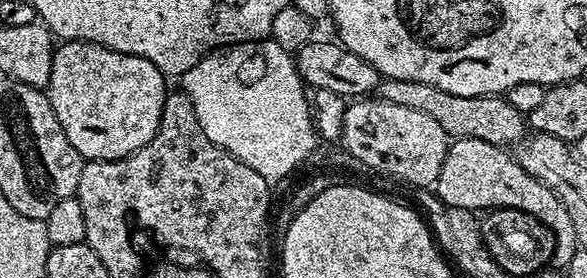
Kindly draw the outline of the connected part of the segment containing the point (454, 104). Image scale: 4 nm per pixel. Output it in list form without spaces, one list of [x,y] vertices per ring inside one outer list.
[[[384,79],[382,98],[394,105],[406,105],[406,109],[418,109],[418,113],[426,113],[426,117],[438,121],[438,125],[442,125],[444,132],[453,140],[481,139],[495,147],[508,149],[519,144],[526,135],[525,116],[500,95],[458,97],[458,93],[446,93],[446,89],[438,89],[422,81]]]

